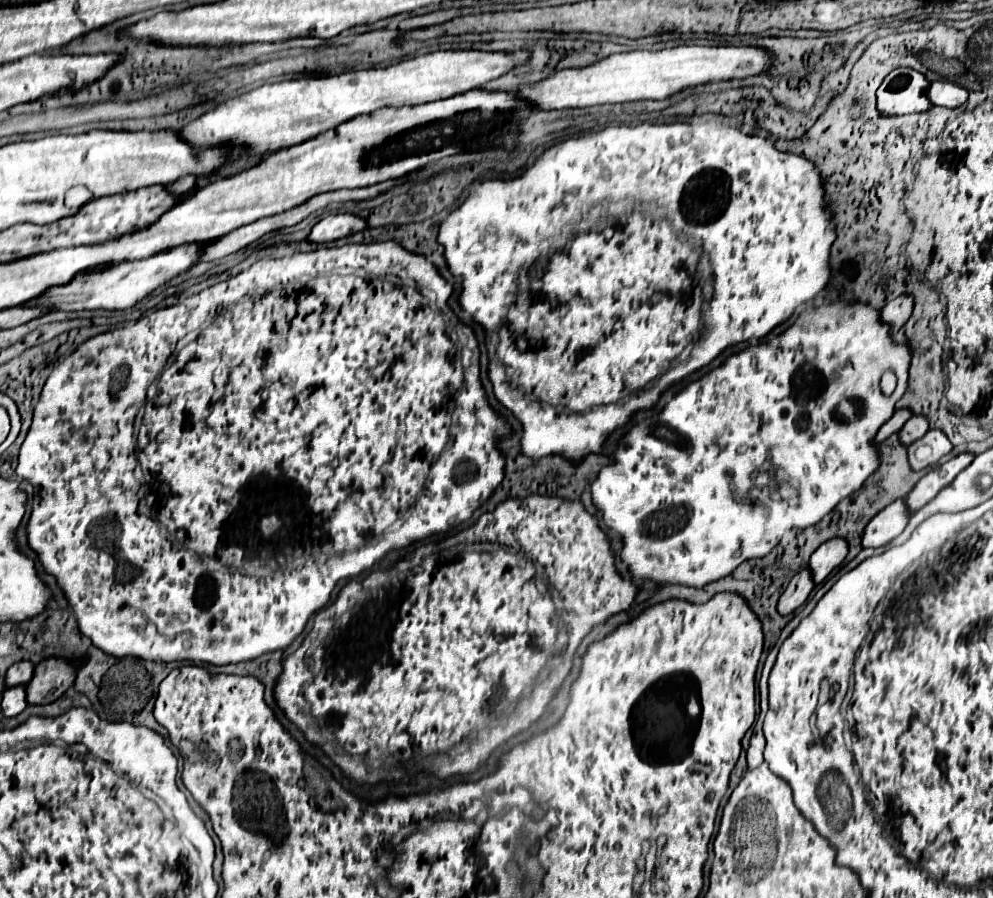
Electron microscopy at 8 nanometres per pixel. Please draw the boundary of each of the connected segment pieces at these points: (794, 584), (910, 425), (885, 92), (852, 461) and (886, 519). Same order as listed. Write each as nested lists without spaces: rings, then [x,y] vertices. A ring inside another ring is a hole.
[[[804,568],[790,580],[788,588],[782,592],[782,596],[776,604],[776,610],[780,616],[792,614],[796,608],[800,608],[806,602],[806,598],[810,596],[810,592],[814,588],[810,576],[812,576],[812,572],[808,568]]]
[[[912,416],[912,418],[904,424],[904,428],[898,432],[898,438],[900,438],[900,442],[902,442],[904,446],[910,446],[914,440],[922,438],[926,432],[928,432],[928,422],[926,422],[926,418],[924,418],[924,416]]]
[[[896,68],[878,88],[878,110],[884,116],[926,112],[932,106],[926,96],[928,86],[930,82],[924,74],[910,68]]]
[[[834,302],[828,306],[816,308],[812,312],[802,312],[798,320],[782,336],[776,336],[770,342],[754,344],[748,350],[734,354],[734,358],[726,360],[724,366],[712,370],[702,380],[692,382],[686,388],[682,388],[682,392],[674,396],[674,400],[660,414],[650,416],[648,422],[644,420],[644,428],[640,428],[638,422],[632,424],[630,432],[624,436],[624,440],[618,446],[616,462],[604,466],[598,472],[598,480],[592,484],[592,498],[598,508],[598,514],[602,514],[604,524],[608,528],[614,528],[624,538],[622,560],[630,566],[634,576],[644,576],[654,582],[686,584],[686,586],[702,588],[714,580],[728,576],[744,560],[766,556],[780,542],[786,530],[808,528],[808,526],[818,524],[830,510],[834,510],[834,506],[842,498],[850,496],[864,484],[864,480],[880,464],[878,446],[872,444],[872,438],[876,436],[878,428],[894,414],[894,404],[906,392],[908,368],[910,368],[910,348],[906,344],[896,344],[894,338],[890,336],[890,326],[882,324],[878,316],[880,312],[870,308],[868,304],[844,304],[844,302]],[[886,370],[892,370],[898,376],[898,386],[892,396],[884,396],[880,390],[880,378]],[[764,464],[768,466],[772,464],[776,468],[770,468],[772,472],[766,474],[768,468],[764,468]],[[760,480],[762,484],[766,484],[768,480],[768,490],[760,490]],[[776,486],[780,486],[780,490],[786,488],[788,492],[780,492],[778,496],[772,498],[772,494],[776,492]]]
[[[896,500],[894,504],[886,506],[878,516],[870,520],[862,534],[862,548],[878,548],[892,542],[908,524],[908,512],[904,500]]]

